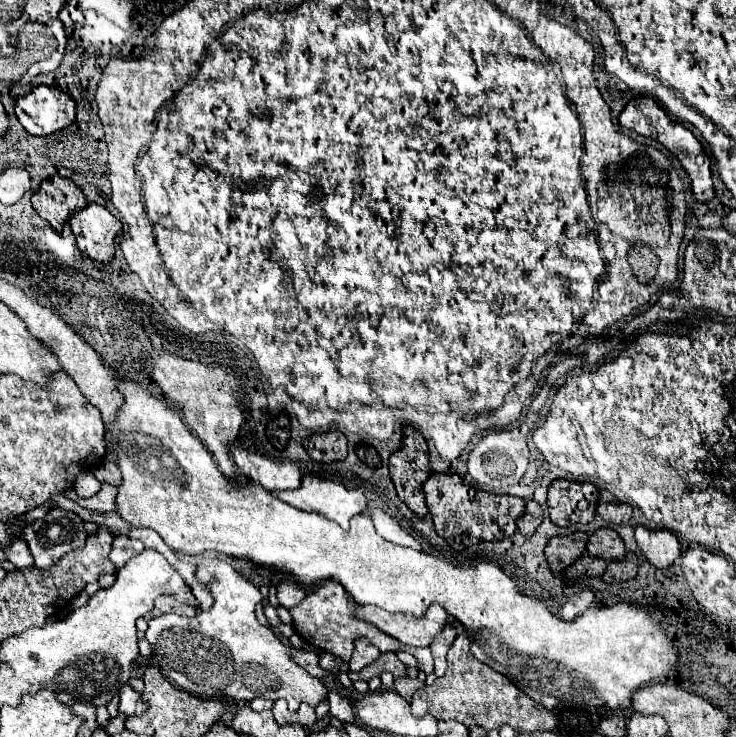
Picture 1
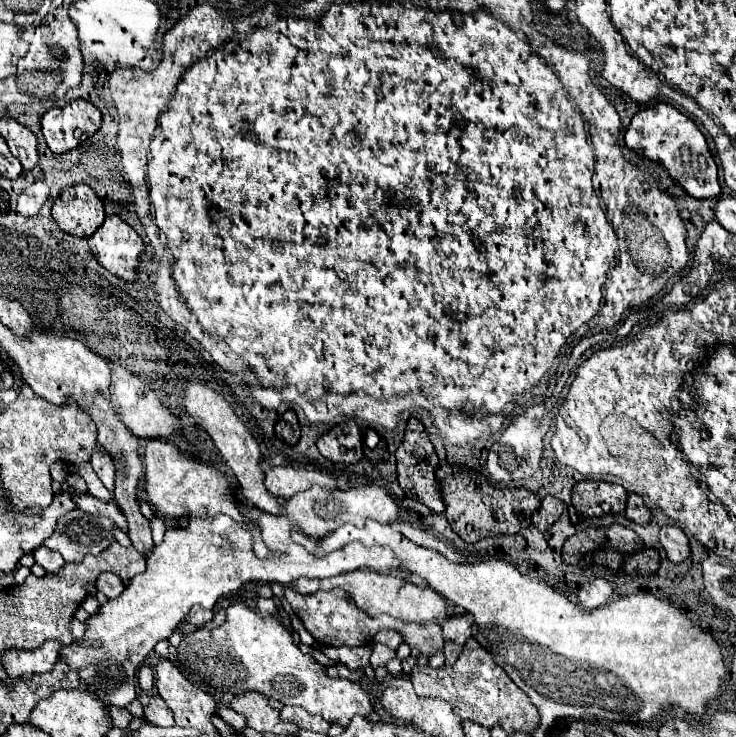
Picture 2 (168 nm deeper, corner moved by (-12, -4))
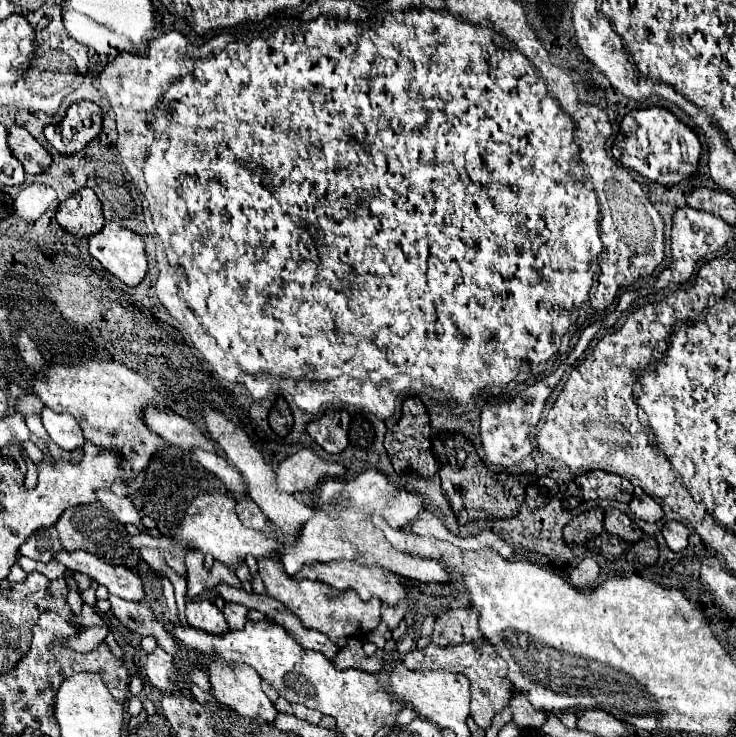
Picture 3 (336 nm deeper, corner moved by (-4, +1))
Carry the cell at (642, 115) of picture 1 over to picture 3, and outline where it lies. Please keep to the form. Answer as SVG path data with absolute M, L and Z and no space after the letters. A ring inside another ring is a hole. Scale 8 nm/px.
M644 108L628 112L620 122L620 132L612 144L612 156L624 168L630 168L644 178L662 184L688 180L698 168L700 152L702 146L698 142L698 136L666 108Z

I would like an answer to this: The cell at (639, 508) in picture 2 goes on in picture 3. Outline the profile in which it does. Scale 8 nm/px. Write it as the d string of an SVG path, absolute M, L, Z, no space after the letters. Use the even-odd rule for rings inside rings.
M642 488L634 490L634 498L628 506L634 516L638 516L640 520L646 520L646 522L658 522L664 516L660 504L656 504Z

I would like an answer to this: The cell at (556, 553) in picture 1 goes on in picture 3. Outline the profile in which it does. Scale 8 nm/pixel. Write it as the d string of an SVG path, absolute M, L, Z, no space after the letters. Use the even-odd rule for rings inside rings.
M594 506L572 518L563 529L563 539L568 544L586 544L604 530L602 522L604 510L600 506Z

